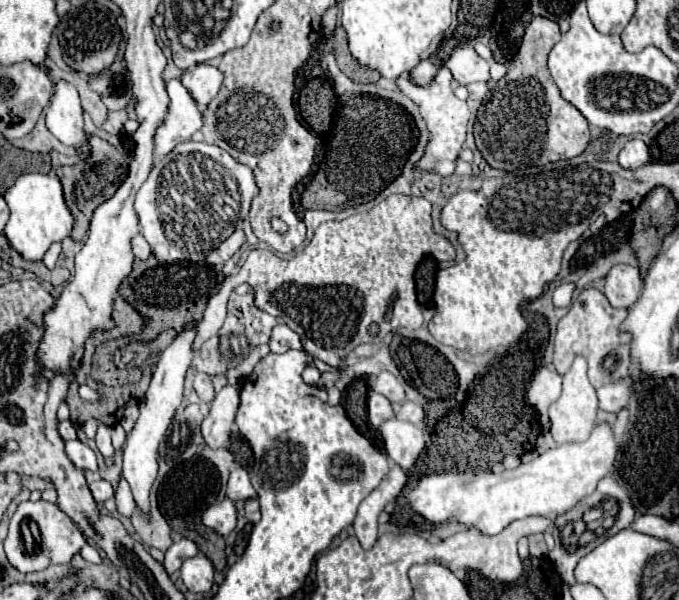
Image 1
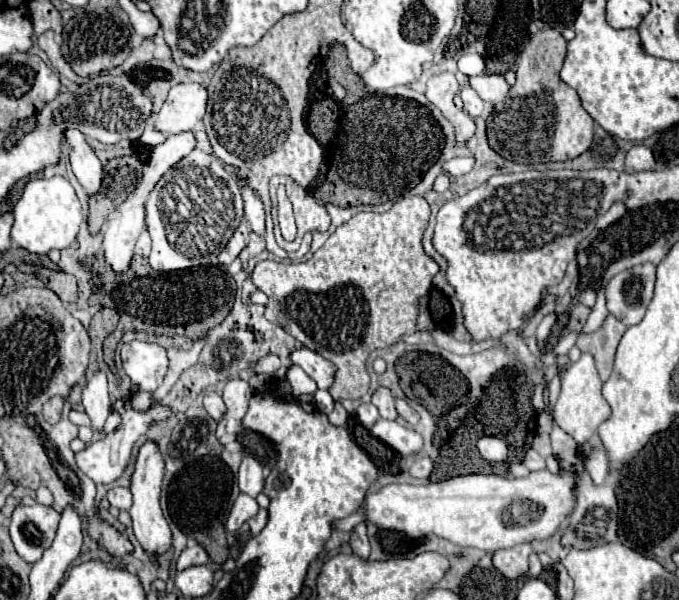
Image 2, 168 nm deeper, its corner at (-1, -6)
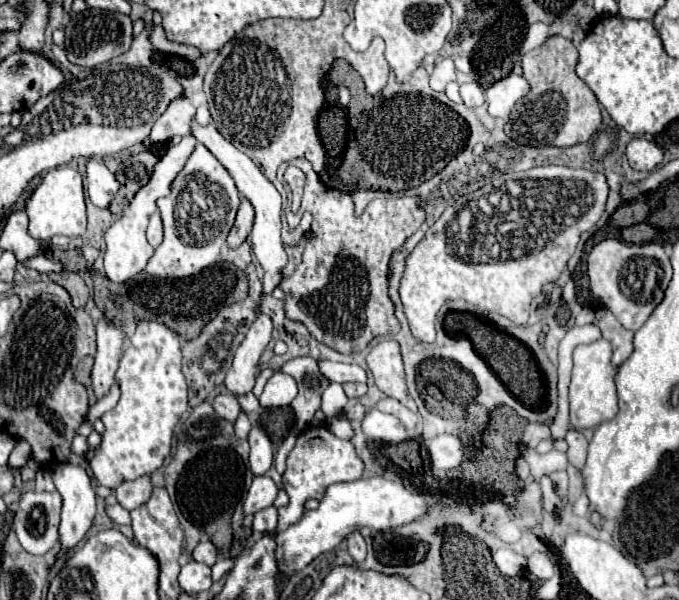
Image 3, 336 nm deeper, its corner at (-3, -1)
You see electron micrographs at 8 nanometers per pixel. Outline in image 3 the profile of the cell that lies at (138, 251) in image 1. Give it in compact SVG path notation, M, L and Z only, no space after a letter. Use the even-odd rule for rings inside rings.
M155 213L149 221L149 227L147 227L147 241L151 247L157 247L161 241L163 241L163 227L161 227L161 217L159 213Z

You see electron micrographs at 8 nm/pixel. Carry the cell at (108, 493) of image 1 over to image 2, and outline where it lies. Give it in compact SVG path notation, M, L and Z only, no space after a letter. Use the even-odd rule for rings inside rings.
M111 488L107 492L107 500L111 502L111 506L119 510L129 510L131 508L131 490L129 488Z

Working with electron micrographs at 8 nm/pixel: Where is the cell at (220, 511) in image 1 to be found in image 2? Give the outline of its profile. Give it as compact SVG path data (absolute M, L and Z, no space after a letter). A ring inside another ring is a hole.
M239 494L239 498L235 500L229 520L227 520L227 530L239 530L243 522L247 522L249 518L253 518L259 512L259 506L255 502L255 498L247 496L247 494Z

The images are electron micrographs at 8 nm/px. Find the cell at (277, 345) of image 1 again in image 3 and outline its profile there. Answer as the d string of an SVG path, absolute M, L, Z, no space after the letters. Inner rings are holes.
M319 361L321 375L331 383L347 383L347 381L367 381L367 375L361 367L349 363L335 363L335 361Z

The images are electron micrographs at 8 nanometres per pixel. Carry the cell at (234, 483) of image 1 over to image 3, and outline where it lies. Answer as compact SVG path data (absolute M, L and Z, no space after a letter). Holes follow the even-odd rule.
M253 423L253 429L249 433L249 467L255 477L265 475L273 463L273 451L271 451L271 441L261 429L259 423Z

